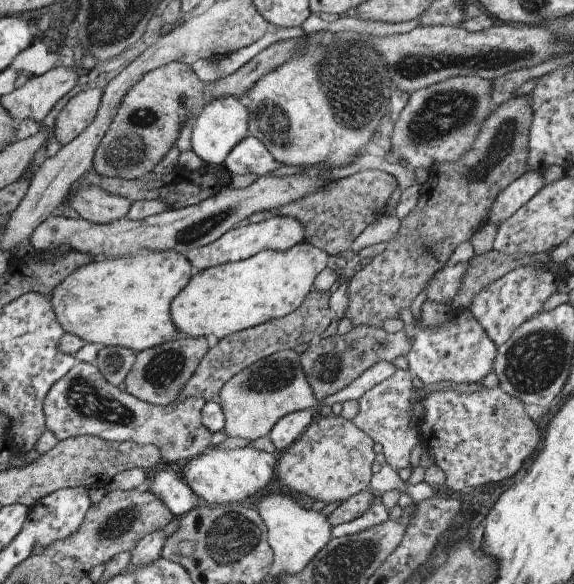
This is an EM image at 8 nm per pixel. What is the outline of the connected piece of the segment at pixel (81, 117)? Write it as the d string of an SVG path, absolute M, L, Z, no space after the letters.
M91 88L71 98L55 120L53 136L61 146L76 139L95 118L104 89Z

